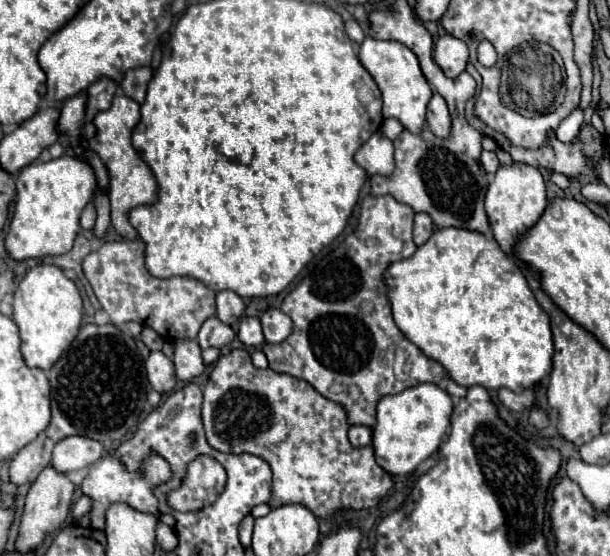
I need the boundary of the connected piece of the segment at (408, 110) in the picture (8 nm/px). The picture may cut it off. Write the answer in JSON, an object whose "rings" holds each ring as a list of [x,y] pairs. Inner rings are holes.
{"rings":[[[367,35],[359,47],[359,61],[371,73],[371,77],[381,89],[383,117],[395,117],[403,123],[405,129],[419,133],[425,125],[425,111],[433,91],[419,69],[419,61],[415,53],[399,41],[381,41]]]}

